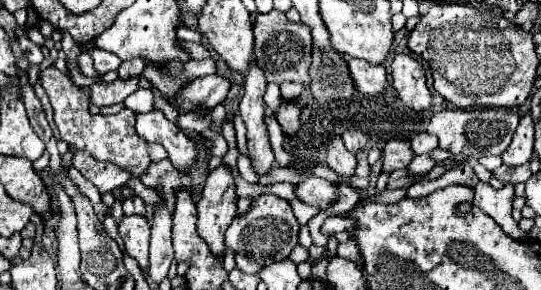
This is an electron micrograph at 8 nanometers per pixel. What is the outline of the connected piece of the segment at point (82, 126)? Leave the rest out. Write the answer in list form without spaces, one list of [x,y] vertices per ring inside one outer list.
[[[53,65],[41,71],[41,87],[45,89],[53,105],[55,125],[61,133],[61,139],[73,151],[87,151],[97,161],[115,163],[131,171],[133,177],[139,177],[147,169],[151,157],[147,153],[147,141],[135,131],[135,111],[123,109],[117,115],[91,115],[91,111],[87,111],[87,95],[79,87],[75,87],[63,71],[55,69]]]

